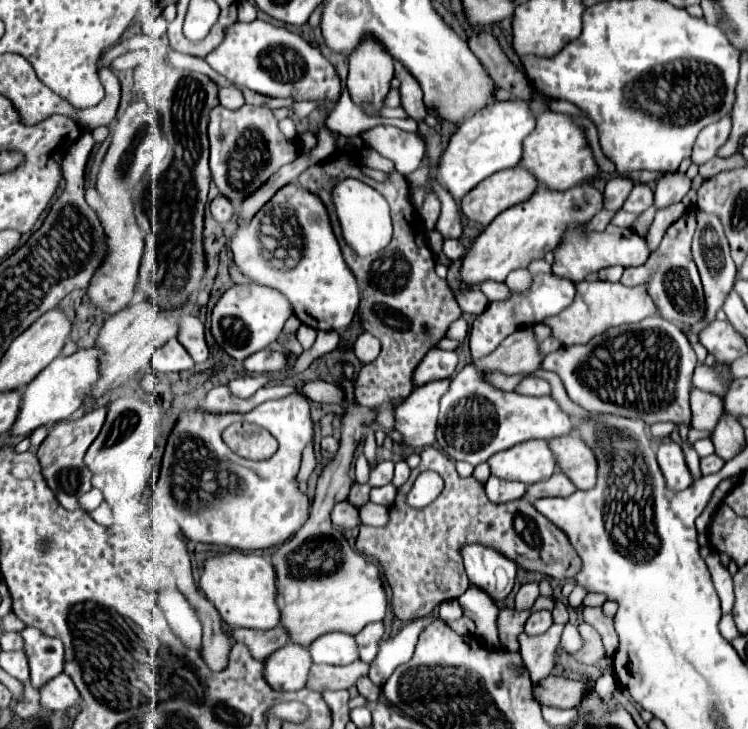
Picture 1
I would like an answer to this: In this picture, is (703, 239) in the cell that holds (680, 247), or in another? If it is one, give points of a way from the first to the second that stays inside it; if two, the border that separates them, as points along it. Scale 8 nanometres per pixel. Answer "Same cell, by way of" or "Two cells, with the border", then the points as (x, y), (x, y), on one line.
Two cells, with the border (694, 209), (695, 213), (697, 213), (697, 226), (691, 249), (705, 292), (707, 304), (705, 323)

